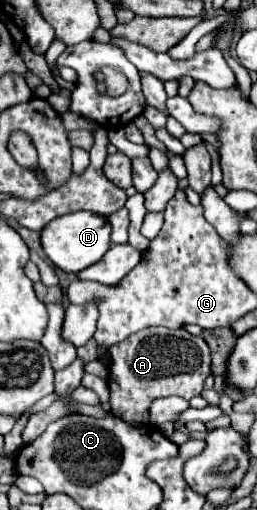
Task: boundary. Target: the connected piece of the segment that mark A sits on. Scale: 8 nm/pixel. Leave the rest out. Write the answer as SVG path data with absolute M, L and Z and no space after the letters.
M144 328L142 332L132 334L124 342L110 346L108 350L108 388L110 388L110 408L120 420L133 426L149 426L150 402L164 396L182 396L186 400L200 394L204 380L210 376L210 348L202 336L192 336L186 330L170 328Z

